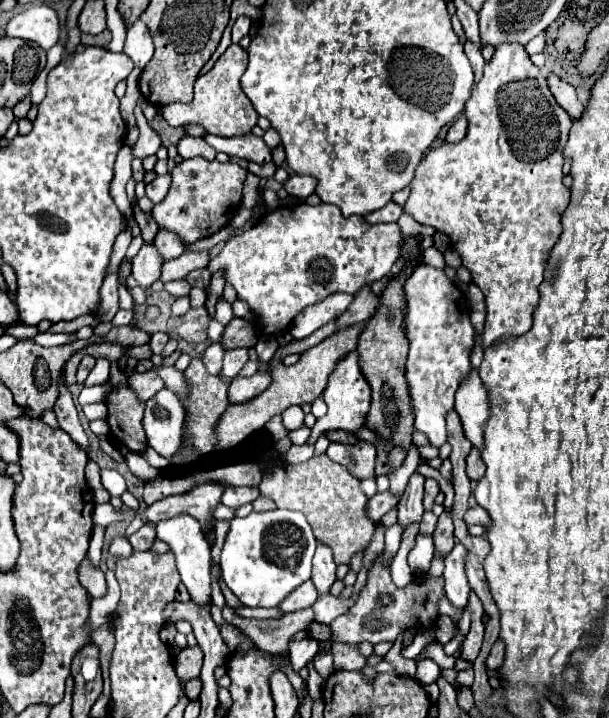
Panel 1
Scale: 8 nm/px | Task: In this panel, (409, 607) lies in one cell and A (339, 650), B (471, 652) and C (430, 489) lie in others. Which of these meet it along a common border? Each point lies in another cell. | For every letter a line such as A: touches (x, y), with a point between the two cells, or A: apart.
A: touches (342, 642)
B: apart
C: apart

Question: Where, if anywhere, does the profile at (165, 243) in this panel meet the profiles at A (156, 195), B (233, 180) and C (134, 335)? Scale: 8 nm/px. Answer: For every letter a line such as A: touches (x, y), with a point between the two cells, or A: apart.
A: apart
B: touches (174, 232)
C: apart

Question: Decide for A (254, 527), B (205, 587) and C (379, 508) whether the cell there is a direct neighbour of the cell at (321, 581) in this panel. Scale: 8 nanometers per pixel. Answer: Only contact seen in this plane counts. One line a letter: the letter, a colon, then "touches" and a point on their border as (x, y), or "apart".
A: touches (312, 560)
B: apart
C: apart

